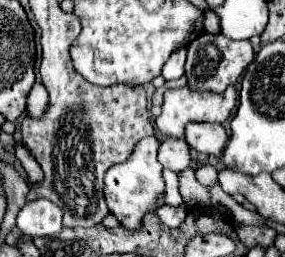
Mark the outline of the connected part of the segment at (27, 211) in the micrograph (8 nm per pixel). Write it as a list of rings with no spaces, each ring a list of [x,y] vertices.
[[[48,199],[30,201],[20,209],[16,225],[30,237],[58,235],[62,231],[62,209]]]

